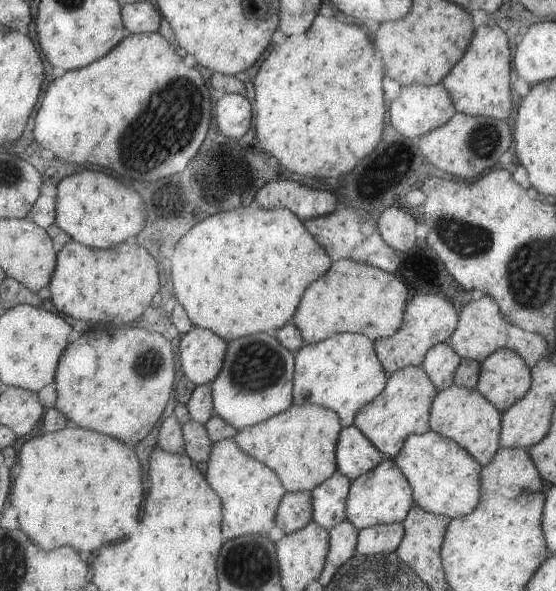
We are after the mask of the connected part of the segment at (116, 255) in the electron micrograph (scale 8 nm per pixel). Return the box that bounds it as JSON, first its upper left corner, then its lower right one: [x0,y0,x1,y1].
[50,240,161,325]

